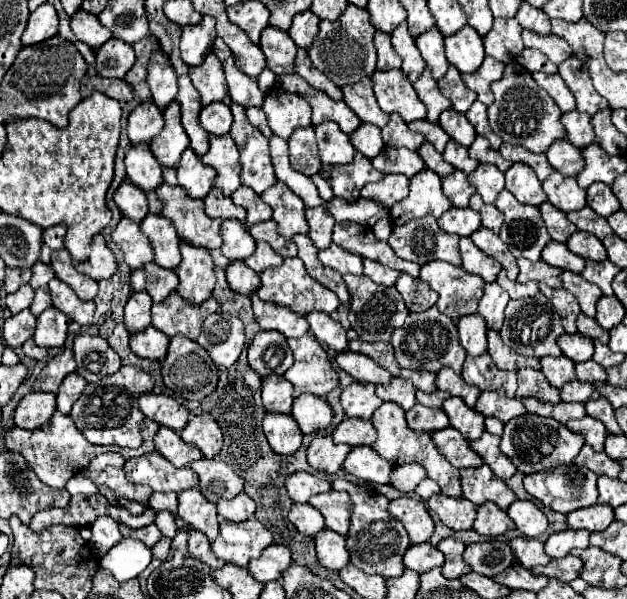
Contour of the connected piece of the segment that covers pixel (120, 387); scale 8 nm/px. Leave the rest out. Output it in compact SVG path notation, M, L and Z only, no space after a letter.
M120 366L120 370L112 376L104 376L98 382L86 384L82 396L76 400L70 418L76 428L82 430L88 442L92 444L116 444L126 448L138 448L142 444L140 436L140 420L144 418L138 408L138 396L152 392L154 378L142 372L136 366Z

